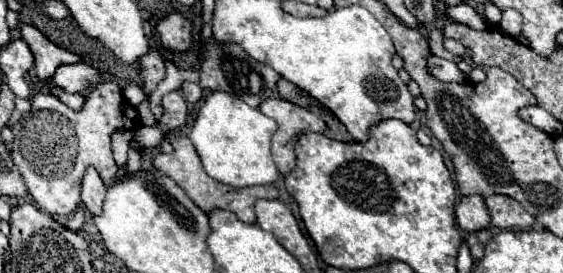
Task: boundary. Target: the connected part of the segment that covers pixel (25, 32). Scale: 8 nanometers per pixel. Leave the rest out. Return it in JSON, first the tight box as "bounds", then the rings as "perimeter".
{"bounds":[20,24,82,80],"perimeter":[[[22,24],[20,28],[22,38],[28,42],[34,58],[36,58],[36,74],[40,80],[48,80],[54,76],[56,68],[62,64],[76,64],[82,62],[82,58],[78,54],[72,54],[64,48],[58,48],[56,44],[52,44],[46,36],[42,36],[34,26]]]}

